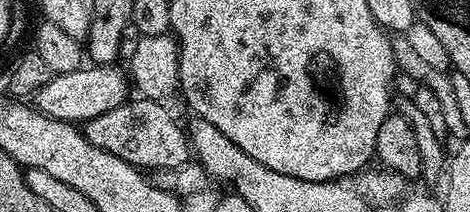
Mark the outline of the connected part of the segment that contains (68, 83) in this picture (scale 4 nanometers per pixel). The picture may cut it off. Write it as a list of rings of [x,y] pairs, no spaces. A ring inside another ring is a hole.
[[[84,66],[52,75],[51,81],[38,94],[37,107],[49,118],[79,126],[97,118],[97,114],[117,110],[117,106],[126,104],[129,99],[127,88],[129,92],[128,73],[124,69],[122,72],[119,66]]]

